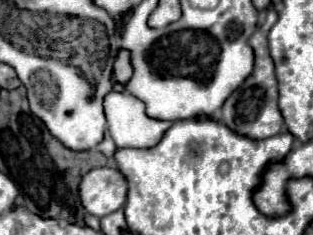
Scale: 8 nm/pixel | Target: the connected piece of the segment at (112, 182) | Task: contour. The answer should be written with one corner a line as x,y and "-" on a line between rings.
104,166
90,170
80,182
80,200
84,208
98,218
104,218
126,204
128,182
118,168

